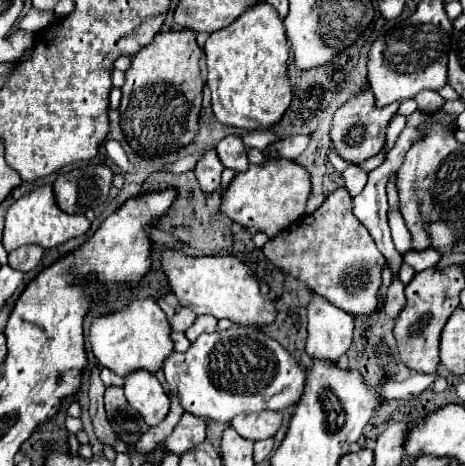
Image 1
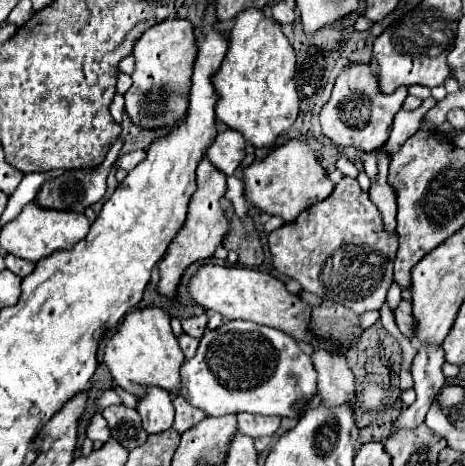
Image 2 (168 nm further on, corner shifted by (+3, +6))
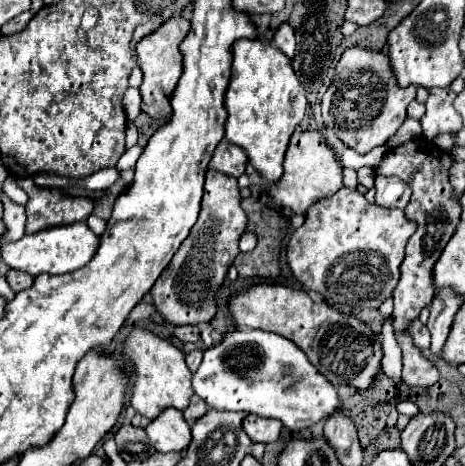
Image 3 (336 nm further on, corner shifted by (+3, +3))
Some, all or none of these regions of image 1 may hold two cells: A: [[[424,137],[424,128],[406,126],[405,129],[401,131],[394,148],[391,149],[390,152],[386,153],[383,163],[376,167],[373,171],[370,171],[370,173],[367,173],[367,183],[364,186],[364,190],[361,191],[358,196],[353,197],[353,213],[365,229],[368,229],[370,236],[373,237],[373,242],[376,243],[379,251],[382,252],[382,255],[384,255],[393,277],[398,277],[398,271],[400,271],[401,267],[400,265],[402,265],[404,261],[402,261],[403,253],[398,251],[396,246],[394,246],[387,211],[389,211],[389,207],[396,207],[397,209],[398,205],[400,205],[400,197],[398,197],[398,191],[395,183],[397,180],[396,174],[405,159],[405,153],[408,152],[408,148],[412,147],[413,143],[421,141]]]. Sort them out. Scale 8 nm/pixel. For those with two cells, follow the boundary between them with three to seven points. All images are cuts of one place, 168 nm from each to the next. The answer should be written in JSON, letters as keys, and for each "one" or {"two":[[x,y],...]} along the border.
{"A":{"two":[[395,175],[392,175],[385,182],[385,197],[389,206]]}}

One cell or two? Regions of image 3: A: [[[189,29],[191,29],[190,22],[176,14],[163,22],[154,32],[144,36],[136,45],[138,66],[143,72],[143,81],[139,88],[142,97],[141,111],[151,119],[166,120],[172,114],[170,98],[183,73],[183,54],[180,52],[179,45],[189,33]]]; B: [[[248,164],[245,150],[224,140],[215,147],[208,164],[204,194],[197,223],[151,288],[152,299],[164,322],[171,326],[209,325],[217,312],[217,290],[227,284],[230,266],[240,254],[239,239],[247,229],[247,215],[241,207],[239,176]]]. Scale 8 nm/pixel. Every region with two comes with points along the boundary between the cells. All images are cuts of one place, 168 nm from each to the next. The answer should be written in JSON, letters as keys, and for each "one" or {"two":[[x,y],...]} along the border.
{"A":"one","B":{"two":[[208,169],[216,169],[226,175],[233,175],[237,179]]}}

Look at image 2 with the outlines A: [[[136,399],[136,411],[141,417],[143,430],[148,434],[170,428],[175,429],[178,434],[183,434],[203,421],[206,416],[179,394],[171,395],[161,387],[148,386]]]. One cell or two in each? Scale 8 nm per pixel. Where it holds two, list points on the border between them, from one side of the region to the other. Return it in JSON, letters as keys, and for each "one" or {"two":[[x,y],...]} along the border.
{"A":{"two":[[173,395],[171,398],[174,410],[172,427]]}}

